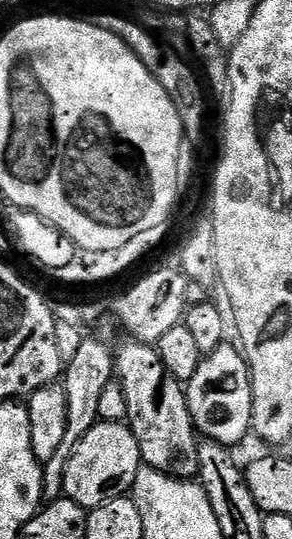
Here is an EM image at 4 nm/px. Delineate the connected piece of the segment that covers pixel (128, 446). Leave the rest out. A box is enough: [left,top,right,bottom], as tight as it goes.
[64,422,141,510]

